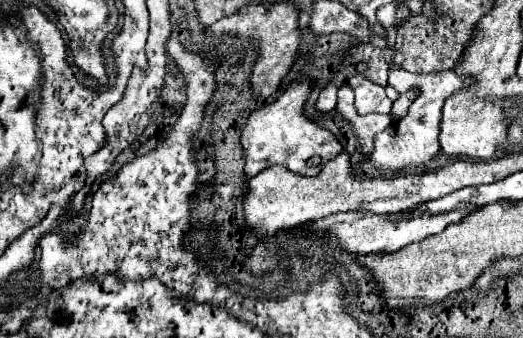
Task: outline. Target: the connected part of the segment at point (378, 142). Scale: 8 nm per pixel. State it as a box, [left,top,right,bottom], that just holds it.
[371,69,475,173]

